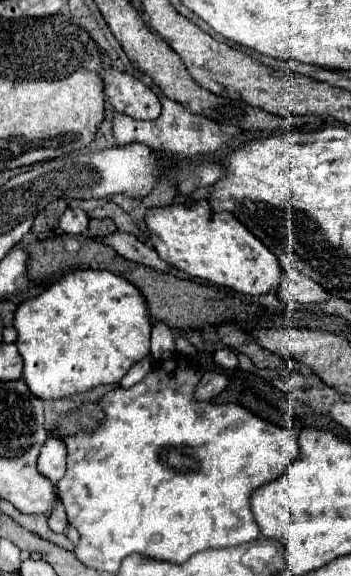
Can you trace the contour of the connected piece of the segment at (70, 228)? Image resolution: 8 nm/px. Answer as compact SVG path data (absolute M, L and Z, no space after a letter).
M66 209L60 217L60 227L64 233L82 235L88 229L88 215L82 209Z

